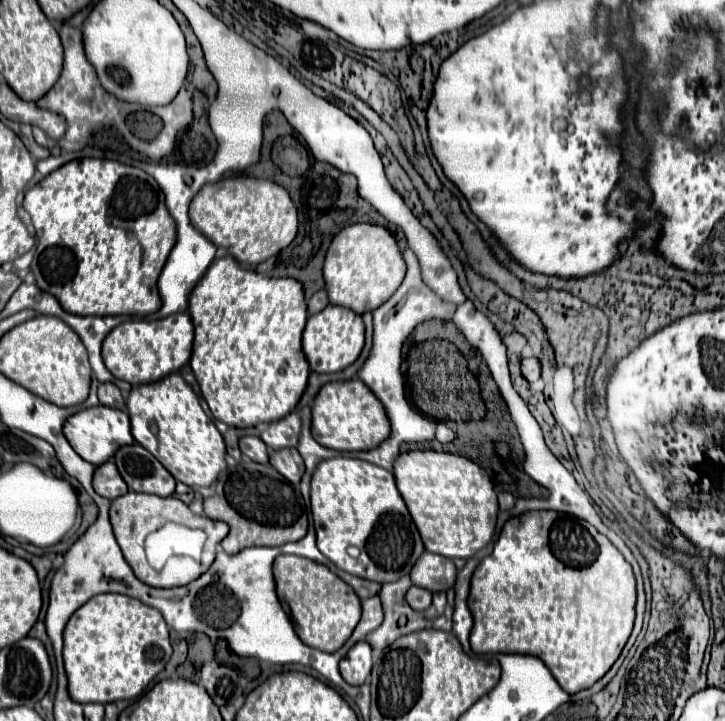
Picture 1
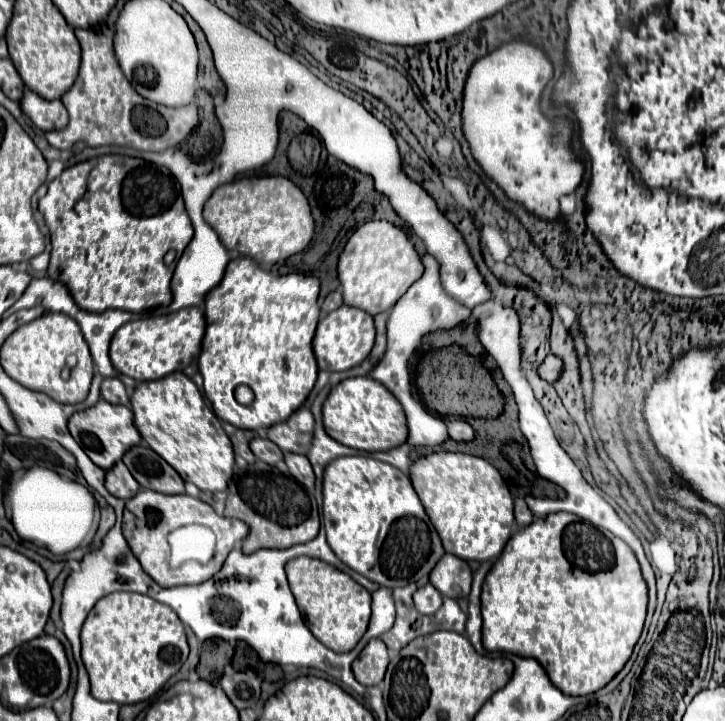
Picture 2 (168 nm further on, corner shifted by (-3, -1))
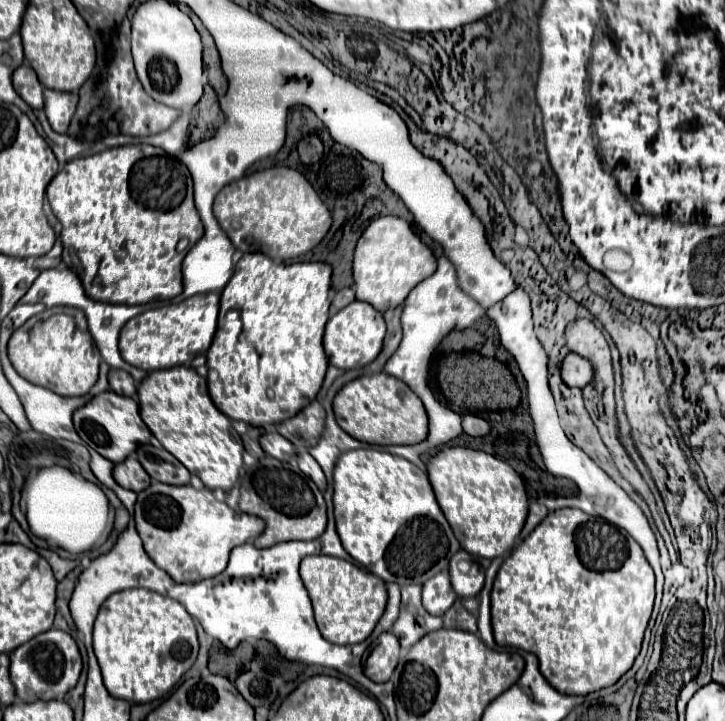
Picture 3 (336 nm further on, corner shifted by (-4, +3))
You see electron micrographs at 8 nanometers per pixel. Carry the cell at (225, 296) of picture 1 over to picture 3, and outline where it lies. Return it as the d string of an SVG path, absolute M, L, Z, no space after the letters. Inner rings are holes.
M259 252L241 256L233 278L221 292L219 326L207 352L209 394L223 414L251 426L267 426L291 418L315 400L329 364L321 342L325 322L329 320L329 286L331 266L325 262L275 264Z

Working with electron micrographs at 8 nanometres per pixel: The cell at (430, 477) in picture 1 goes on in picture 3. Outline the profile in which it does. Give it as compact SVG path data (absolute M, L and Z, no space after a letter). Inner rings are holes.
M443 448L427 464L437 502L461 548L473 556L505 556L523 530L529 500L521 476L503 460L471 448Z

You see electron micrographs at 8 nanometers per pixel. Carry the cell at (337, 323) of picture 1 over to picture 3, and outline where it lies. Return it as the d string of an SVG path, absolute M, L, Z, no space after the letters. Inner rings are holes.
M351 302L343 310L339 310L335 316L329 318L327 328L325 328L325 352L329 358L329 364L341 370L351 370L351 368L363 368L369 362L373 362L379 352L383 350L383 340L385 340L385 318L381 312L377 312L373 306L367 302Z

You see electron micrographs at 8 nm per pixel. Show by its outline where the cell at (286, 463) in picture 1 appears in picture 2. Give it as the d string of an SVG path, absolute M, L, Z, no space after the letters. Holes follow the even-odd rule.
M284 452L284 460L286 460L286 466L288 466L290 474L300 484L304 484L306 488L314 488L314 472L312 472L312 466L310 466L306 456L294 454L294 452Z

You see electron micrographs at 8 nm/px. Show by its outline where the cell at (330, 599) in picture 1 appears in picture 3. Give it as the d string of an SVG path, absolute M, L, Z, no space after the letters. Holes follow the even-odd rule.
M307 556L301 562L301 578L311 596L319 632L333 644L363 642L385 612L387 584L371 572L361 570L353 562L333 556Z

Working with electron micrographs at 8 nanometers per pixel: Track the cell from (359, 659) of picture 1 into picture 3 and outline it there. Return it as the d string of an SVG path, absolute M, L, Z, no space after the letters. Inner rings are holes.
M383 632L377 638L375 648L365 660L363 672L373 680L373 682L387 682L397 668L399 662L399 640L391 632Z

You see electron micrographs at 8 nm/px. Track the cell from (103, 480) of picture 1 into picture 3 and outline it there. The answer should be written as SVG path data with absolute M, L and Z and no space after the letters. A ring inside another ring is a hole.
M127 458L125 462L117 464L113 470L113 478L117 480L117 484L133 492L141 492L145 490L145 486L151 484L149 474L145 472L145 468L141 468L141 464L135 458Z

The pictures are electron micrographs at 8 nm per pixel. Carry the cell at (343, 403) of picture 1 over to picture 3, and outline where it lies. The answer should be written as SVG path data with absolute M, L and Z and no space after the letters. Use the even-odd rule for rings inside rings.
M381 372L367 374L347 382L339 394L335 396L333 410L337 416L337 424L369 444L417 444L423 442L429 434L429 416L425 414L423 402L413 396L413 390L405 386L405 382Z

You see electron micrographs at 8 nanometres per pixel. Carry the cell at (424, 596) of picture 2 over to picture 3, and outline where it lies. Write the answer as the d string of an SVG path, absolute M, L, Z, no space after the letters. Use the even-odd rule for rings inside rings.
M441 572L423 584L423 606L429 614L433 616L445 614L455 600L457 600L457 594L451 586L449 572Z

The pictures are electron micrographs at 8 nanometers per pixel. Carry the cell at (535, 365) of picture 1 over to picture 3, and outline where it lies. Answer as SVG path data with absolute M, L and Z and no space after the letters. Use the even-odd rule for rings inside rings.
M571 352L565 360L563 360L563 366L561 366L561 378L563 382L567 382L567 386L577 386L577 388L585 388L589 382L593 382L593 364Z

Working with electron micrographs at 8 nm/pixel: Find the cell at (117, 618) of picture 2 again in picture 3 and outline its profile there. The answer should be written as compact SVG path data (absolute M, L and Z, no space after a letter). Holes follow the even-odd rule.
M133 588L115 592L103 602L93 628L93 650L109 694L139 704L171 692L197 660L199 640L193 618L177 600L153 590Z

